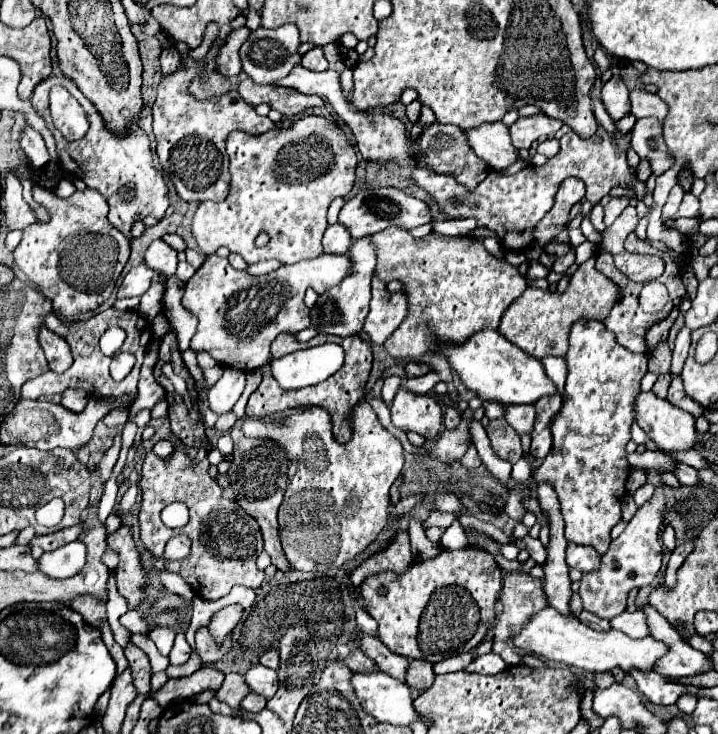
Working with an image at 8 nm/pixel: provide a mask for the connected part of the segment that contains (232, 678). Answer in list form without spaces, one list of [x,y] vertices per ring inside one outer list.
[[[227,674],[225,680],[223,680],[223,684],[221,684],[221,688],[217,690],[215,696],[217,696],[217,700],[229,704],[231,708],[241,710],[241,708],[239,708],[239,702],[241,702],[249,692],[251,692],[251,690],[249,690],[249,686],[245,684],[245,680],[243,680],[241,674]]]

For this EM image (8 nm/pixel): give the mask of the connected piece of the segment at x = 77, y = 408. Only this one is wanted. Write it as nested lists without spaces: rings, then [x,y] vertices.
[[[79,388],[67,390],[61,396],[61,406],[67,408],[67,410],[71,410],[71,412],[83,412],[85,406],[87,406],[87,402],[89,402],[89,396],[83,390],[79,390]]]

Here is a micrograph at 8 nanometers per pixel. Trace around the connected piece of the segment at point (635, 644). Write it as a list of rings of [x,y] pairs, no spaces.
[[[551,606],[543,608],[535,616],[531,616],[531,620],[521,628],[521,632],[513,636],[513,642],[517,648],[529,650],[535,656],[547,658],[551,662],[567,664],[573,668],[581,668],[587,672],[607,672],[615,666],[621,666],[625,672],[629,668],[639,668],[639,670],[651,672],[655,660],[659,660],[659,656],[663,656],[667,652],[667,646],[659,644],[651,636],[633,640],[629,636],[623,636],[623,632],[615,632],[615,630],[595,632],[589,626],[585,626],[583,622],[579,622],[575,616],[565,616]]]

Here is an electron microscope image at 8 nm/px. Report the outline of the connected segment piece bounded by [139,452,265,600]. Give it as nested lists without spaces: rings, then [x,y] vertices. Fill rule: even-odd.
[[[153,452],[147,454],[143,462],[141,476],[141,540],[153,552],[157,560],[163,558],[167,532],[171,536],[185,534],[191,540],[191,554],[185,560],[165,560],[171,572],[181,574],[187,584],[205,600],[219,600],[227,596],[233,586],[241,584],[247,588],[259,588],[265,574],[255,566],[259,552],[263,550],[263,538],[259,524],[249,516],[235,500],[229,500],[223,494],[223,488],[209,476],[209,460],[203,460],[195,468],[189,466],[189,458],[183,452],[173,452],[169,462],[163,462]],[[171,502],[185,502],[189,508],[189,522],[183,528],[167,530],[161,522],[161,510]],[[207,524],[207,534],[205,534]]]

